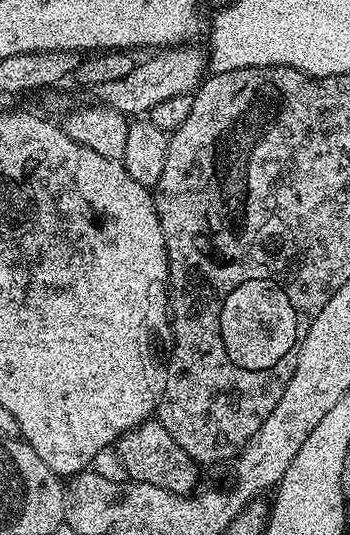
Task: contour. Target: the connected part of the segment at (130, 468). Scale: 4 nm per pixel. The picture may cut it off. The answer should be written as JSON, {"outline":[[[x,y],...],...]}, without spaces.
{"outline":[[[158,419],[143,421],[137,428],[129,430],[124,437],[119,438],[118,449],[119,461],[130,480],[149,483],[153,487],[161,487],[173,495],[182,497],[189,497],[200,488],[200,462],[191,458],[179,446],[177,439],[173,439],[173,435],[165,431],[163,422]]]}

